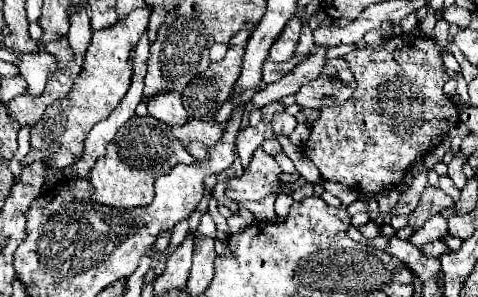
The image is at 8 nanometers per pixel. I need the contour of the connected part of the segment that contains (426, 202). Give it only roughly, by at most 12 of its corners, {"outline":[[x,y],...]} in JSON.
{"outline":[[426,187],[408,225],[420,229],[424,221],[452,207],[442,189]]}

